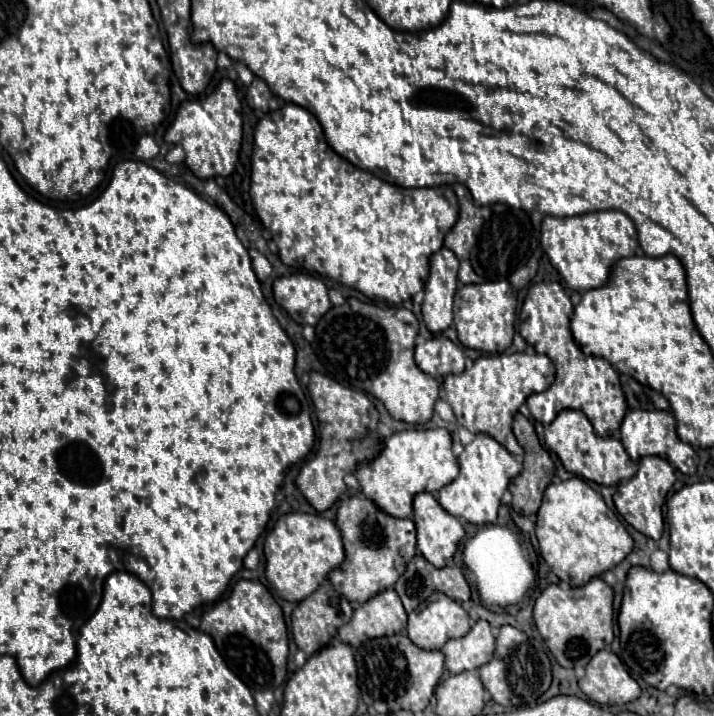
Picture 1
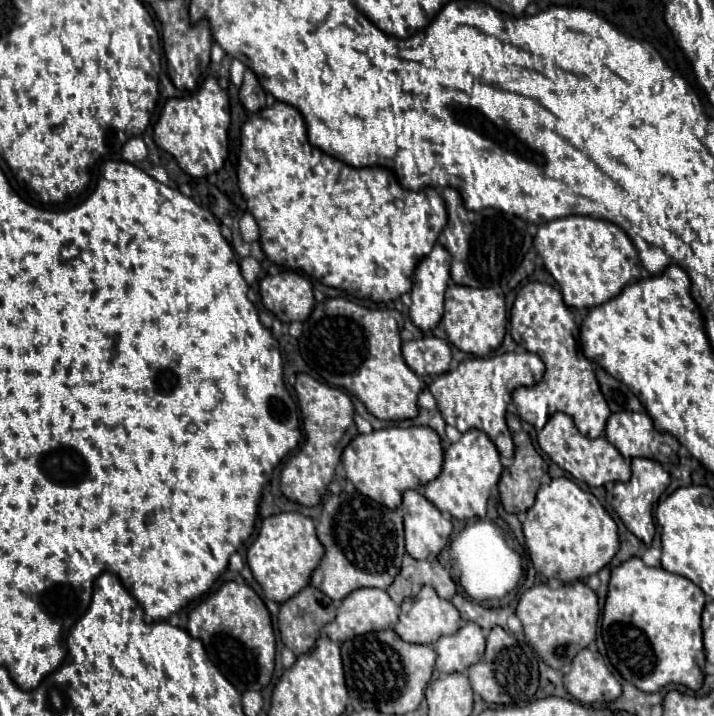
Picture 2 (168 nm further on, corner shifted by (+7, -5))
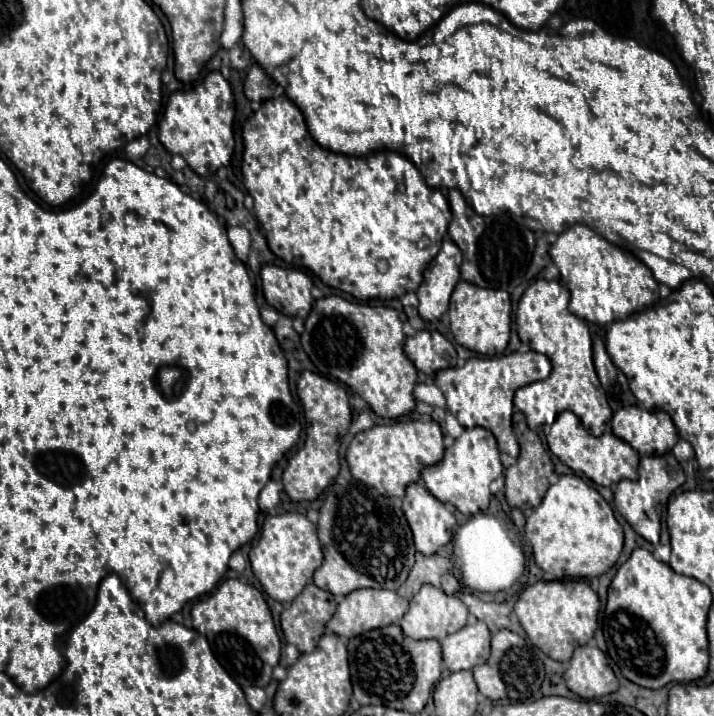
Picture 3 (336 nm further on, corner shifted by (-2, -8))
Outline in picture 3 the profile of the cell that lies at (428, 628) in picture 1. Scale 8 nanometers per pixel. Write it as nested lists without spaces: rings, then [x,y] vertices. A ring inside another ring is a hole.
[[[424,584],[418,590],[418,594],[410,600],[408,612],[400,618],[398,624],[404,630],[404,634],[414,640],[426,640],[426,638],[442,640],[444,636],[448,636],[448,632],[458,632],[466,624],[466,616],[468,616],[468,608],[458,596],[448,596],[440,588],[434,588],[432,584]]]

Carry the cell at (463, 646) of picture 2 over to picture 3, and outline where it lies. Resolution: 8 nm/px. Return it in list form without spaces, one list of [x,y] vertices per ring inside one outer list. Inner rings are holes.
[[[484,622],[466,624],[462,630],[448,634],[442,640],[442,658],[450,672],[472,670],[488,660],[490,630]]]

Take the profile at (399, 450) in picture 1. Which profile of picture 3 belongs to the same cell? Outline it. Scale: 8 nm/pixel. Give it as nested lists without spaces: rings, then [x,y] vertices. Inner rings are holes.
[[[406,420],[396,424],[376,424],[370,430],[358,432],[346,448],[346,462],[356,480],[372,484],[372,488],[384,496],[402,498],[406,486],[420,480],[420,464],[432,464],[432,460],[440,460],[440,452],[444,452],[444,444],[438,422]]]

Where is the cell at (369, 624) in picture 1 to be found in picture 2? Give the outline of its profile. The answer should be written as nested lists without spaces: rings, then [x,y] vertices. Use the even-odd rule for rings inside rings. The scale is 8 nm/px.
[[[357,589],[355,593],[347,595],[341,601],[341,607],[337,609],[335,621],[327,623],[323,627],[323,631],[329,635],[331,641],[345,643],[345,641],[355,639],[359,635],[393,629],[397,625],[397,617],[399,617],[399,605],[395,605],[391,601],[391,597],[387,595],[387,591],[383,591],[383,589]]]

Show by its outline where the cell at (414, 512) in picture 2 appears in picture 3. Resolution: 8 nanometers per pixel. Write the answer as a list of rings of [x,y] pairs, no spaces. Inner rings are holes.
[[[414,482],[406,488],[402,510],[412,528],[414,546],[418,552],[430,556],[440,546],[450,542],[456,518],[438,498],[434,498],[424,488],[422,482]]]

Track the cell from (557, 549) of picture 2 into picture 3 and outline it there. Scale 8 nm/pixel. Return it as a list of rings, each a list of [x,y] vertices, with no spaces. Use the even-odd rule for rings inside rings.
[[[564,474],[548,488],[542,502],[526,518],[524,536],[532,544],[534,562],[556,580],[606,574],[616,564],[624,540],[610,504],[576,474]]]

